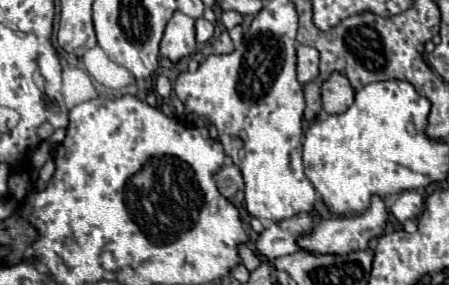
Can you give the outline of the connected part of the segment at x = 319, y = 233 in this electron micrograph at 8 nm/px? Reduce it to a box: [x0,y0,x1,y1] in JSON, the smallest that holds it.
[297,197,387,255]

